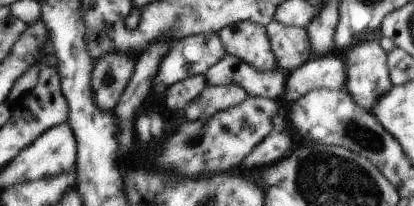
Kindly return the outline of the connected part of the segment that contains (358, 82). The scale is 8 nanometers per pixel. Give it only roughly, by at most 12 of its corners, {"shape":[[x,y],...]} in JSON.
{"shape":[[378,35],[348,49],[344,89],[372,112],[393,85]]}

